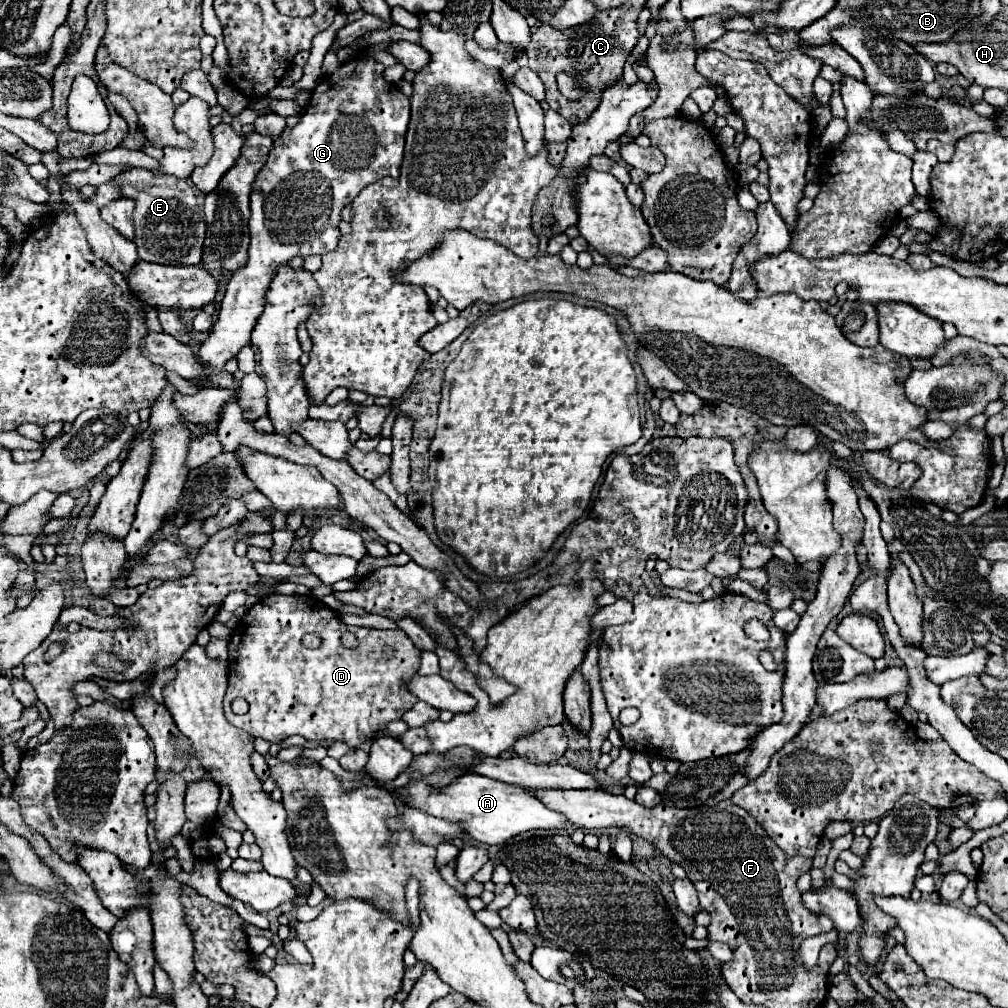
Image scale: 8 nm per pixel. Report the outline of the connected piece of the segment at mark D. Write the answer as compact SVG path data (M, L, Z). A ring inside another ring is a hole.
M273 594L261 598L239 620L229 638L229 686L223 702L225 718L229 724L249 732L253 738L263 738L271 744L279 744L289 736L303 736L329 748L333 742L347 742L351 748L365 740L371 740L375 732L385 732L385 726L393 720L401 720L405 710L417 700L409 688L409 678L419 670L421 650L405 636L403 630L375 630L347 626L337 618L337 612L327 608L315 596L283 596ZM353 632L359 646L349 650L341 644L341 636ZM305 634L321 636L319 648L305 648L301 638ZM233 698L245 698L249 712L237 716L231 712Z

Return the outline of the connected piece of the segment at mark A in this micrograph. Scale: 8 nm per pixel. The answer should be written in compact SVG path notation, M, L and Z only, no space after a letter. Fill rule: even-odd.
M467 772L457 778L457 782L449 782L445 790L433 790L427 782L409 782L401 790L397 790L397 798L405 798L409 806L417 806L417 810L425 810L425 814L433 814L437 818L445 818L449 822L461 822L463 832L481 844L503 844L509 838L527 832L527 830L565 830L567 818L543 806L535 796L525 792L519 786L511 786L487 776L479 776Z

